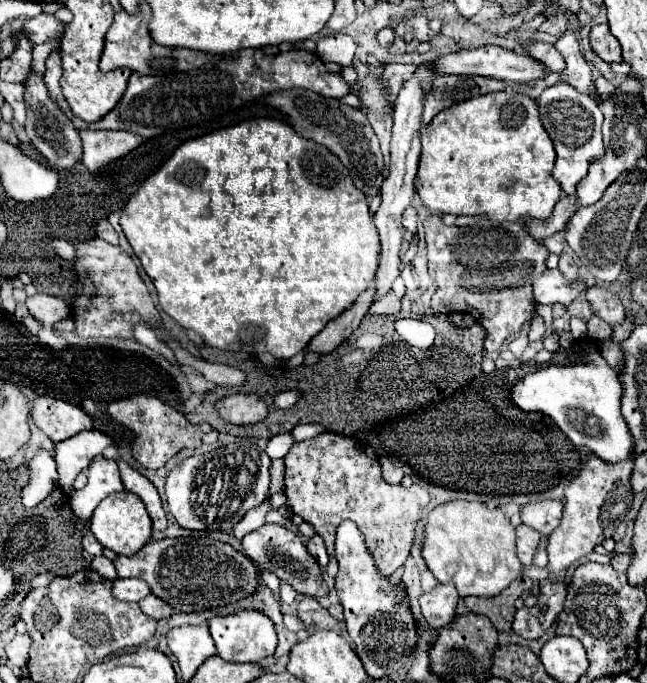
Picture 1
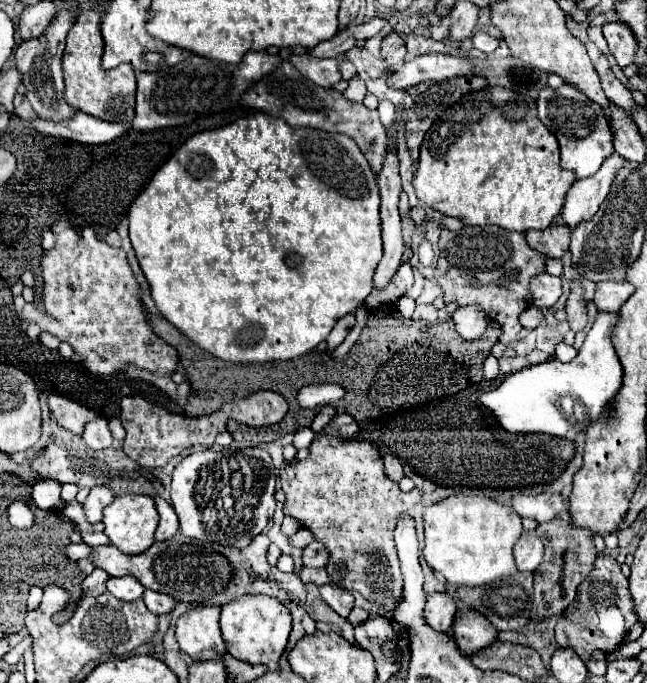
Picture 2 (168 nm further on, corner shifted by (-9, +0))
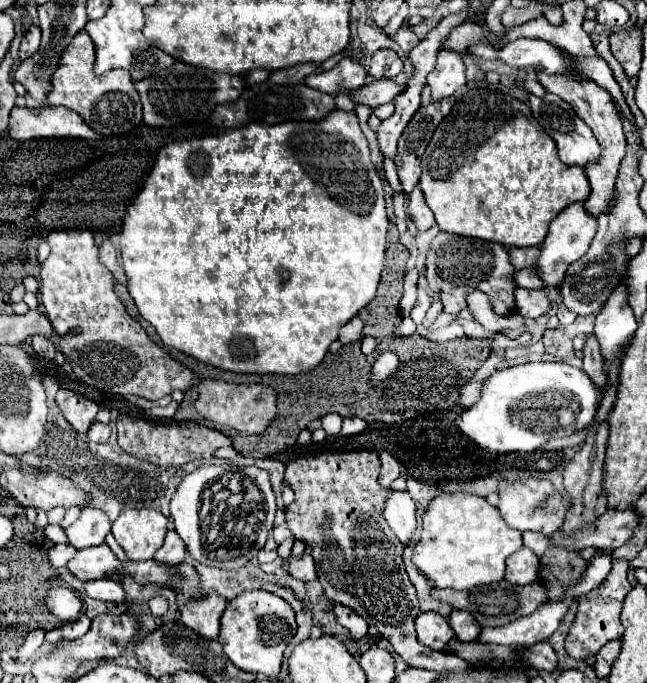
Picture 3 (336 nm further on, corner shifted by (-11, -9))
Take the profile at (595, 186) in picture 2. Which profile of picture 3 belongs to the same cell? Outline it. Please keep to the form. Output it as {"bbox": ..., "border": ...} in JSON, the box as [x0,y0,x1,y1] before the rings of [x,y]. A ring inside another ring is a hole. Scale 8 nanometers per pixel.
{"bbox":[536,203,596,289],"border":[[[584,203],[580,205],[568,205],[568,209],[564,209],[550,225],[548,229],[548,235],[544,239],[544,243],[540,245],[540,257],[536,261],[536,271],[542,279],[542,289],[548,289],[548,287],[558,287],[560,281],[564,279],[564,273],[568,269],[568,265],[572,265],[574,261],[578,261],[586,251],[588,251],[588,245],[592,241],[596,233],[596,219],[588,217],[586,209],[584,209]]]}

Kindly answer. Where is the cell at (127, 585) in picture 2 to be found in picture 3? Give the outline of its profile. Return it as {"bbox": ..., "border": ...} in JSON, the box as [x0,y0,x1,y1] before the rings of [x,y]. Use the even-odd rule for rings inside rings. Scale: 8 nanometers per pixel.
{"bbox":[84,579,126,603],"border":[[[100,579],[100,581],[88,581],[84,583],[84,591],[88,597],[98,599],[98,601],[114,601],[114,603],[124,603],[126,601],[126,593],[124,589],[114,583],[112,579]]]}

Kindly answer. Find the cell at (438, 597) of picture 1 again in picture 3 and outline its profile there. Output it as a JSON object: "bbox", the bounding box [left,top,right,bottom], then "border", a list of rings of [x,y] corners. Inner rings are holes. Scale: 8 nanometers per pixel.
{"bbox":[416,611,454,651],"border":[[[430,611],[430,613],[420,613],[416,617],[416,637],[424,647],[432,651],[442,651],[454,637],[454,633],[446,617]]]}

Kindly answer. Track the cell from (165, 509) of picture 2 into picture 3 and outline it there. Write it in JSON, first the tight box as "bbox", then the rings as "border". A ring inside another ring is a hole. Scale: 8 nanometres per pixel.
{"bbox":[154,529,186,565],"border":[[[170,529],[166,533],[164,545],[156,551],[154,559],[158,563],[164,563],[164,565],[180,565],[180,563],[184,563],[184,559],[186,559],[186,545],[184,545],[184,541],[178,537],[178,533],[174,529]]]}

